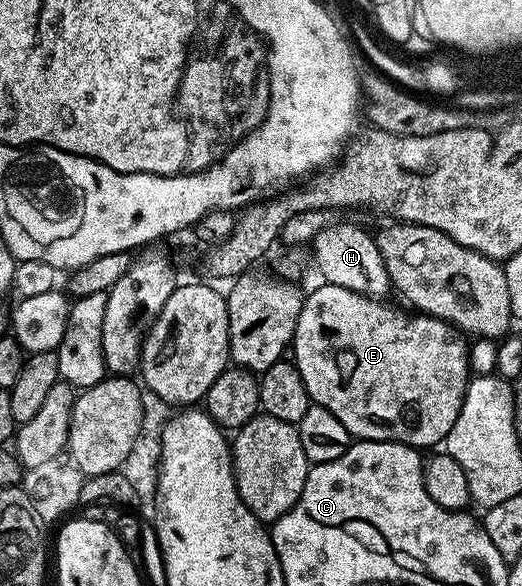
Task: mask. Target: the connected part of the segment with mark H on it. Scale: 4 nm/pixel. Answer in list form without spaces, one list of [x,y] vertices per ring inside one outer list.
[[[328,223],[325,230],[321,230],[315,235],[314,240],[309,245],[310,255],[315,260],[315,268],[320,272],[322,283],[341,286],[345,290],[353,290],[362,296],[374,296],[376,298],[386,297],[386,292],[392,291],[391,279],[385,270],[385,262],[381,262],[381,250],[377,250],[377,242],[374,235],[363,228],[358,228],[355,224],[335,224]]]

